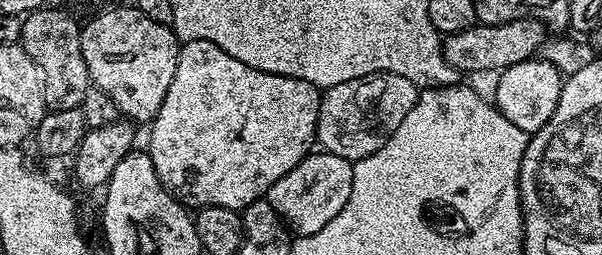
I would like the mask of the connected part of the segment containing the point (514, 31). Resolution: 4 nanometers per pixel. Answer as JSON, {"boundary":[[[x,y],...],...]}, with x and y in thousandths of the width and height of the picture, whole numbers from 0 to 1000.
{"boundary":[[[890,75],[841,82],[841,98],[792,98],[772,122],[738,137],[739,239],[762,286],[774,278],[819,278],[829,286],[847,255],[885,227],[907,165],[907,110]]]}

